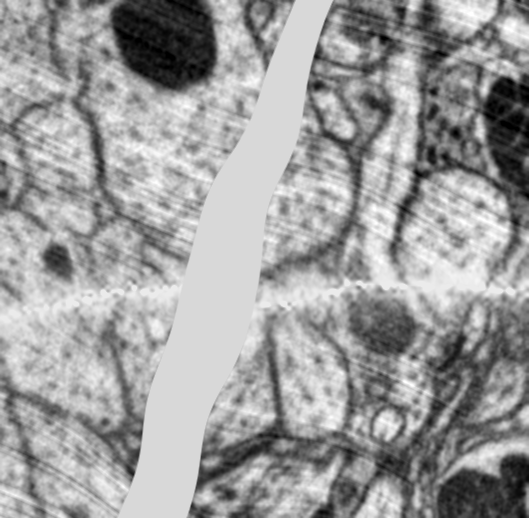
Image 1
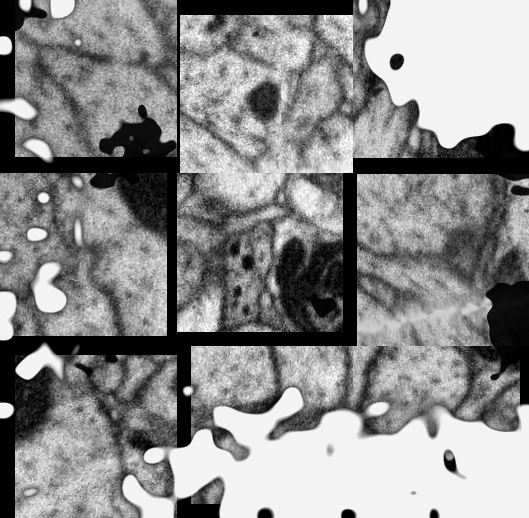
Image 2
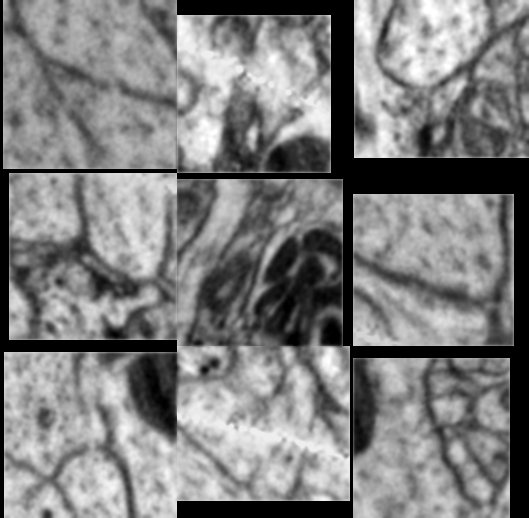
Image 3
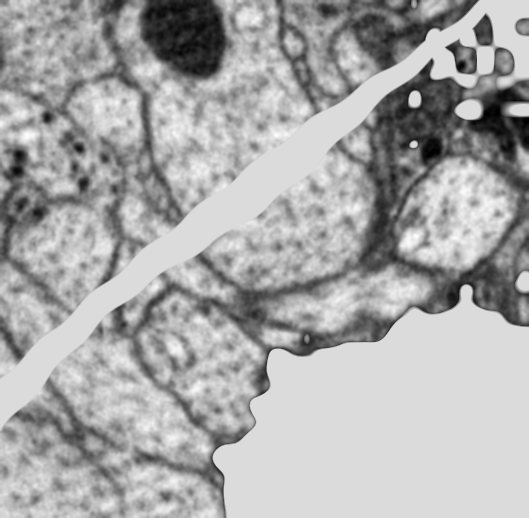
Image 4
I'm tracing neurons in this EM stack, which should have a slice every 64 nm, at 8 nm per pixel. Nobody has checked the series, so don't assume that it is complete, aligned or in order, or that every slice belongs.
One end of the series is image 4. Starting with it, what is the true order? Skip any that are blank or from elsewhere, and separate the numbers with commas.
4, 3, 1, 2

